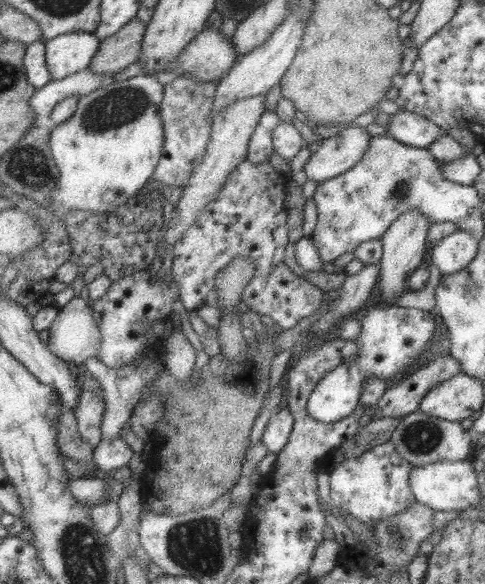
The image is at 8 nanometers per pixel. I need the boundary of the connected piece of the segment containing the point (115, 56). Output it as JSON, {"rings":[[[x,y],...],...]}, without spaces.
{"rings":[[[136,17],[129,20],[120,30],[99,42],[100,46],[88,64],[88,69],[98,75],[114,75],[130,67],[140,56],[140,39],[145,25]]]}

